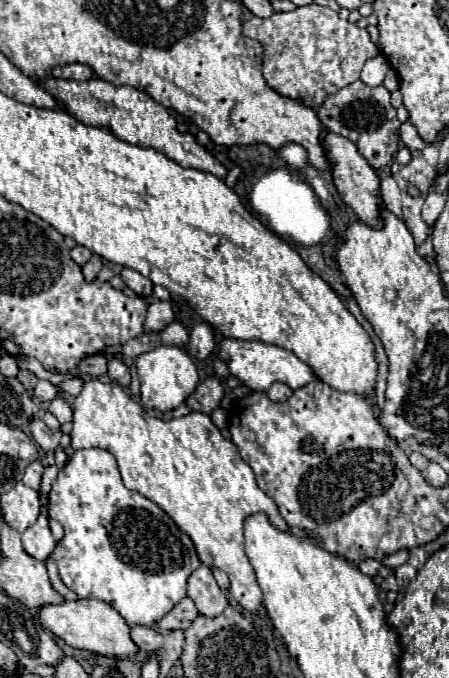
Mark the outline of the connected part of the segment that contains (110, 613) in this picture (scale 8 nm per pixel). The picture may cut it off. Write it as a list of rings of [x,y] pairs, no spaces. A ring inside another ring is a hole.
[[[65,599],[63,603],[57,603],[57,605],[53,603],[43,605],[37,609],[37,613],[39,613],[41,625],[49,629],[55,637],[71,645],[73,649],[85,649],[99,655],[121,657],[121,659],[137,651],[137,645],[129,637],[129,625],[125,623],[125,619],[111,605],[99,599],[77,599],[77,601]]]

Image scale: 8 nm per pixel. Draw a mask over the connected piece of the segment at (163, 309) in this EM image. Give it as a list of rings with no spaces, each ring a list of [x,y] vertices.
[[[153,301],[147,309],[147,319],[145,319],[145,331],[161,331],[169,323],[173,323],[173,307],[171,301]]]

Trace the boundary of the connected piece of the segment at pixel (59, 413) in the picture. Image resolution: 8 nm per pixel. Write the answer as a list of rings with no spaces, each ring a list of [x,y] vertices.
[[[55,397],[53,403],[49,405],[49,411],[59,419],[61,425],[65,423],[71,423],[71,407],[65,403],[63,397]]]

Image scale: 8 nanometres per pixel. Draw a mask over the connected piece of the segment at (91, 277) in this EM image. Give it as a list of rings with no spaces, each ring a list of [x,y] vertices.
[[[93,255],[93,257],[83,265],[83,277],[85,277],[85,281],[95,281],[97,273],[101,271],[101,267],[103,267],[101,257],[99,257],[99,255]]]

